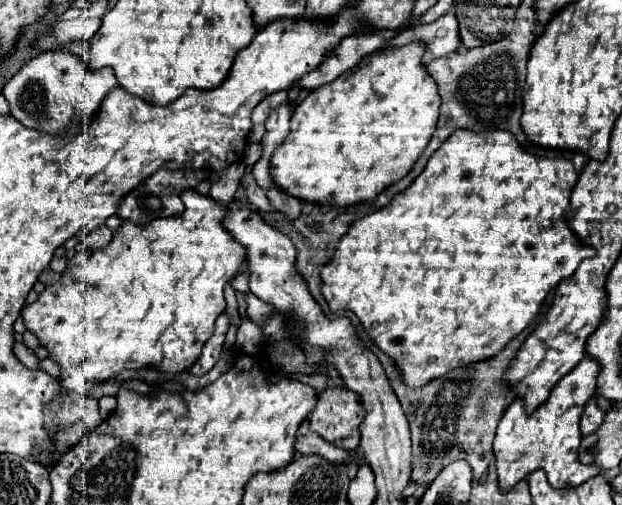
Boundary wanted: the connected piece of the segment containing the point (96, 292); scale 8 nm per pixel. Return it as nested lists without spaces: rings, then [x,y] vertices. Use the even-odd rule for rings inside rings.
[[[183,190],[181,192],[181,200],[185,204],[185,210],[183,214],[179,216],[169,216],[169,218],[157,218],[157,220],[151,220],[147,224],[133,224],[129,220],[125,220],[113,234],[113,240],[109,246],[105,248],[99,248],[95,250],[85,264],[73,264],[69,262],[67,264],[67,270],[63,272],[61,280],[57,284],[51,284],[47,286],[39,298],[33,302],[33,304],[27,304],[21,312],[23,316],[23,322],[27,326],[27,330],[31,330],[43,348],[49,350],[49,356],[53,360],[59,362],[61,366],[61,376],[59,376],[59,382],[61,382],[61,388],[63,390],[69,390],[69,398],[73,402],[63,402],[63,392],[57,394],[53,398],[53,402],[47,406],[45,410],[45,428],[49,432],[57,432],[61,430],[63,426],[71,424],[71,422],[77,422],[81,418],[81,404],[83,400],[89,396],[89,390],[95,382],[103,382],[103,380],[109,380],[111,376],[119,374],[123,368],[143,368],[143,366],[157,366],[165,372],[165,378],[173,378],[175,372],[181,372],[181,370],[187,370],[201,354],[203,350],[203,344],[207,342],[209,336],[213,336],[213,330],[215,330],[215,320],[217,316],[225,310],[225,298],[223,298],[223,288],[227,282],[231,282],[231,278],[239,272],[239,268],[245,264],[245,246],[241,246],[239,242],[233,242],[233,236],[229,234],[229,230],[225,230],[221,226],[221,218],[225,218],[225,206],[217,206],[217,202],[213,202],[213,198],[209,196],[203,196],[199,194],[197,190]]]

